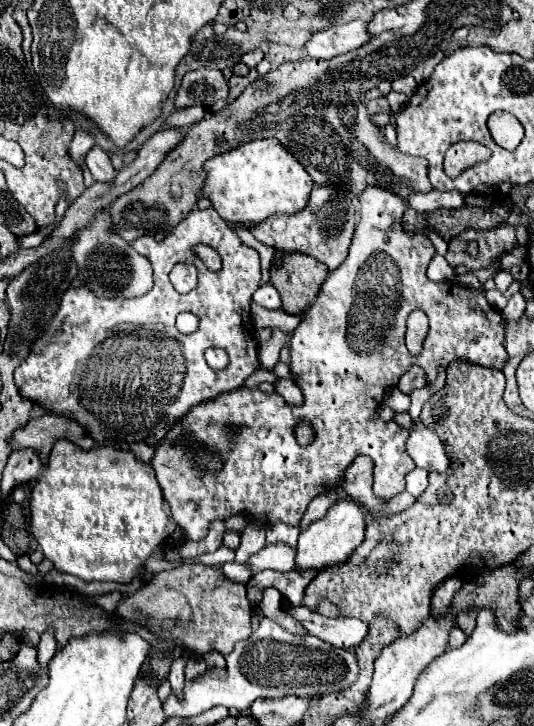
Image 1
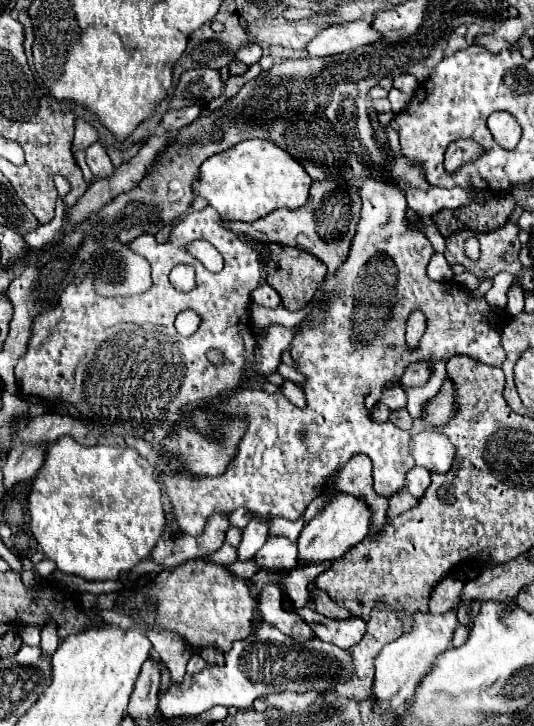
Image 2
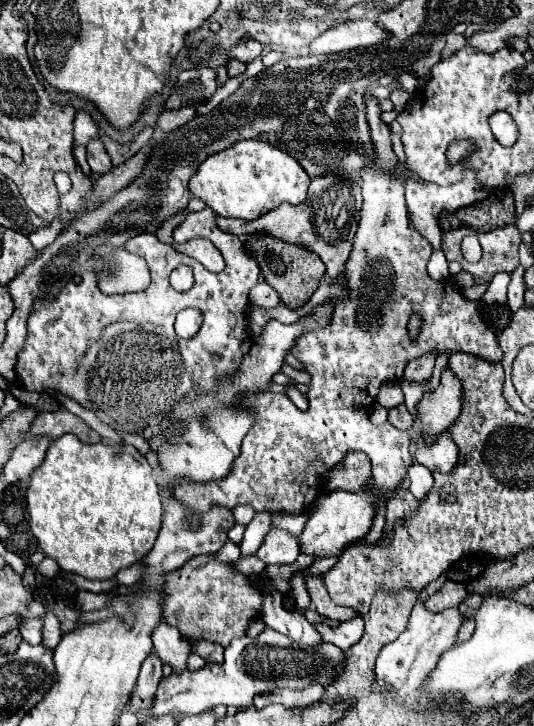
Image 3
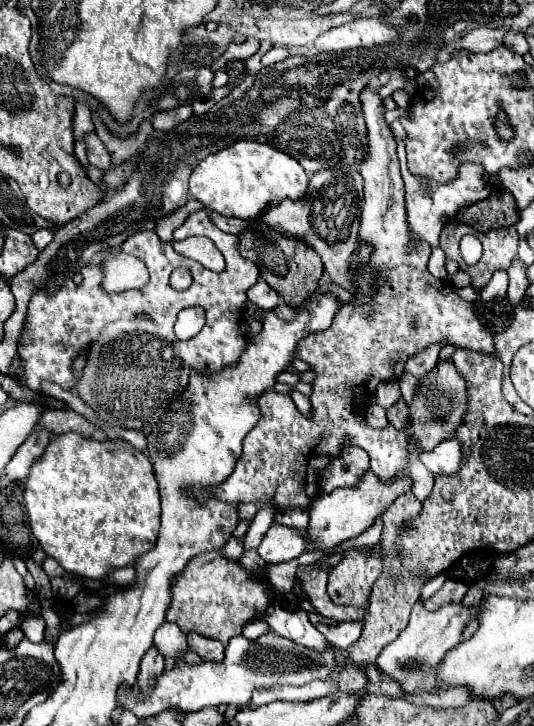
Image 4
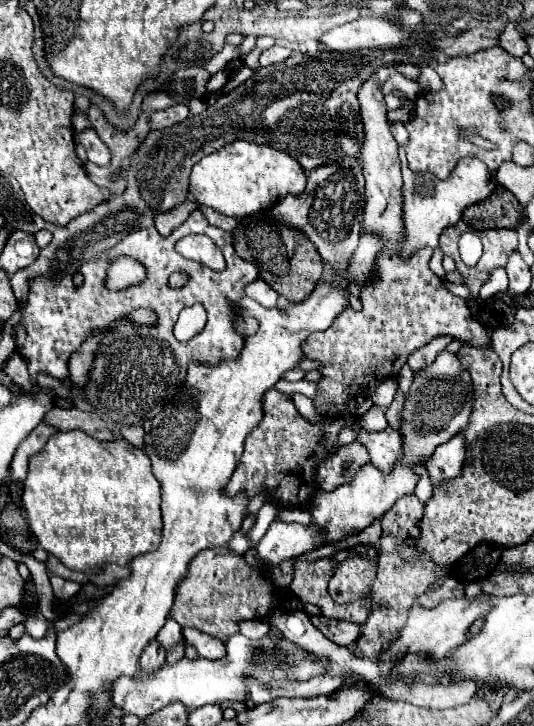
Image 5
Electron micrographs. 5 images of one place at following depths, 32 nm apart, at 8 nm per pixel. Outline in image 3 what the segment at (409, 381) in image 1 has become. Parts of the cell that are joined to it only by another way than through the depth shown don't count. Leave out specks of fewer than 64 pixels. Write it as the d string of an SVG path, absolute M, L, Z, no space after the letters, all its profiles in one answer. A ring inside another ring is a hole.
M428 352L416 360L410 360L406 364L406 370L404 370L404 378L406 380L416 380L416 382L426 382L432 372L434 372L434 362L436 362L436 352Z

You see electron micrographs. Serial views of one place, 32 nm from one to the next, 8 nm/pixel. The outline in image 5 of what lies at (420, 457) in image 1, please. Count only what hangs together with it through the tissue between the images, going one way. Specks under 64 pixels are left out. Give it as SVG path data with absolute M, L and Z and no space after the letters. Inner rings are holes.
M454 436L450 442L440 444L430 462L430 480L432 486L444 484L456 476L460 476L462 468L464 468L464 436Z

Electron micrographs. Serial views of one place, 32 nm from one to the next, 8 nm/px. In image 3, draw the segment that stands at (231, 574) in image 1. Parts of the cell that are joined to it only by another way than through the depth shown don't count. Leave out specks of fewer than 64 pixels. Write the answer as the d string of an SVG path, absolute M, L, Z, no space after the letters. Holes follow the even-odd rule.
M256 554L244 556L237 561L234 566L239 572L246 574L248 577L255 575L257 572L263 572L266 568L264 562L262 562Z

